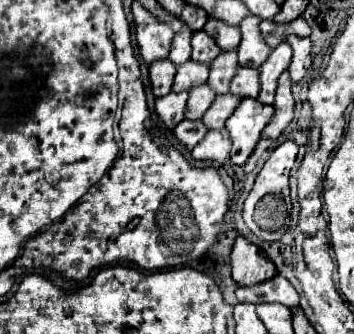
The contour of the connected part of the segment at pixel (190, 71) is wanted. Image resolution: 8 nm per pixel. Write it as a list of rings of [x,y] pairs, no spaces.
[[[185,62],[183,66],[177,68],[175,82],[173,82],[173,92],[189,92],[191,88],[207,82],[209,66],[207,64],[197,64],[197,62]]]

